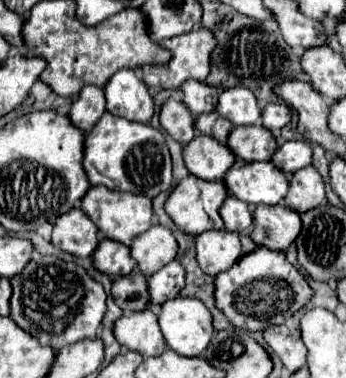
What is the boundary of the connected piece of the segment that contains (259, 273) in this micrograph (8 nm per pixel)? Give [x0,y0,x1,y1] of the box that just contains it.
[216,247,312,331]

